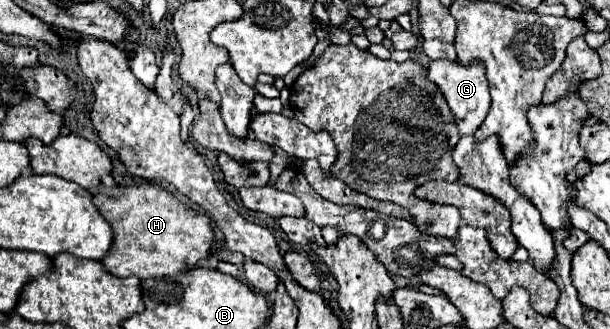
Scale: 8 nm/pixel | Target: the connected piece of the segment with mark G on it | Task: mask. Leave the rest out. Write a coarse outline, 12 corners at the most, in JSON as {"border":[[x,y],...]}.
{"border":[[435,60],[427,80],[443,92],[461,136],[485,120],[485,68]]}

